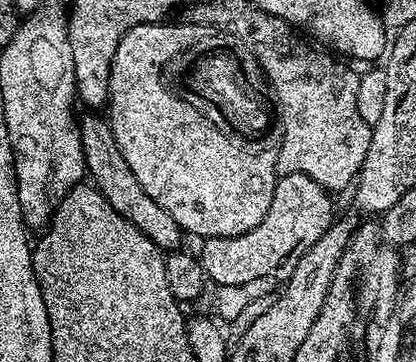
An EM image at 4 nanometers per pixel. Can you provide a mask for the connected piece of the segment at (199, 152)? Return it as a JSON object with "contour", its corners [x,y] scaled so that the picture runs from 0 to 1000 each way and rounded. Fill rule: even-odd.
{"contour":[[[397,64],[387,77],[361,66],[305,80],[288,102],[279,157],[269,169],[255,282],[260,348],[274,362],[274,384],[284,384],[293,439],[313,450],[313,472],[322,472],[332,506],[341,506],[341,528],[351,528],[380,572],[409,583],[445,646],[464,644],[474,660],[560,655],[620,627],[639,583],[649,583],[649,550],[659,550],[668,497],[661,420],[606,420],[560,381],[534,373],[514,340],[423,265],[401,232],[356,235],[365,169],[356,169],[356,146],[346,146],[346,135],[317,135],[317,124],[452,124],[452,80],[440,80],[433,64]]]}

